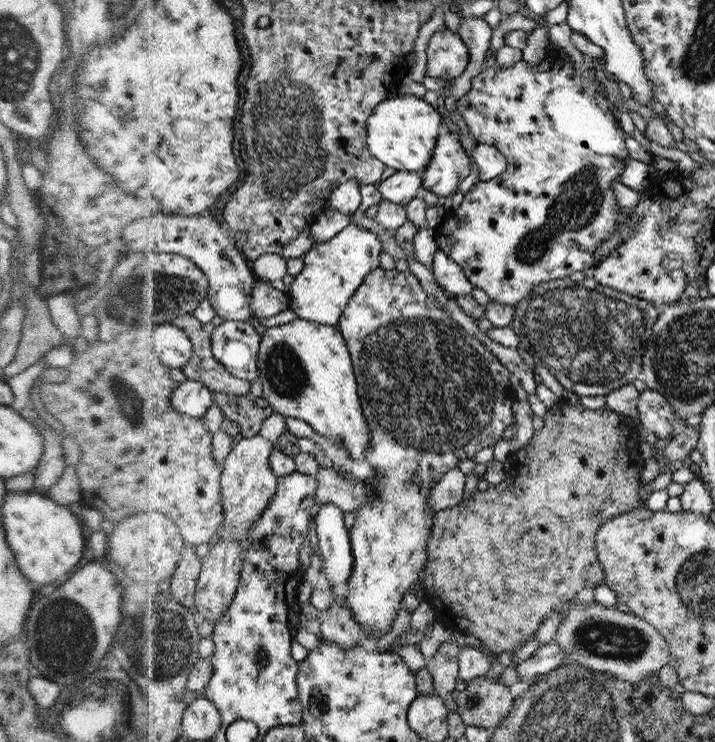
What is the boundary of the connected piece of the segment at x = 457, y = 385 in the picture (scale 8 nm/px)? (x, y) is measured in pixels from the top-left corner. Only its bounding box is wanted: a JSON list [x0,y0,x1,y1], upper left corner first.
[339,267,515,636]

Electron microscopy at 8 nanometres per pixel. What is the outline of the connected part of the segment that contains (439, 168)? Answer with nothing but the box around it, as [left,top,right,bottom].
[422,134,472,198]

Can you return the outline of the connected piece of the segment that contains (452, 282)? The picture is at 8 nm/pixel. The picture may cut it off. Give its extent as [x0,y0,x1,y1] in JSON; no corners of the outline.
[433,249,473,296]

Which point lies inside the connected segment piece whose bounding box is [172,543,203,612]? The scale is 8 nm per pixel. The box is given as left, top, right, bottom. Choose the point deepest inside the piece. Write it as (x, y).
(186, 578)

